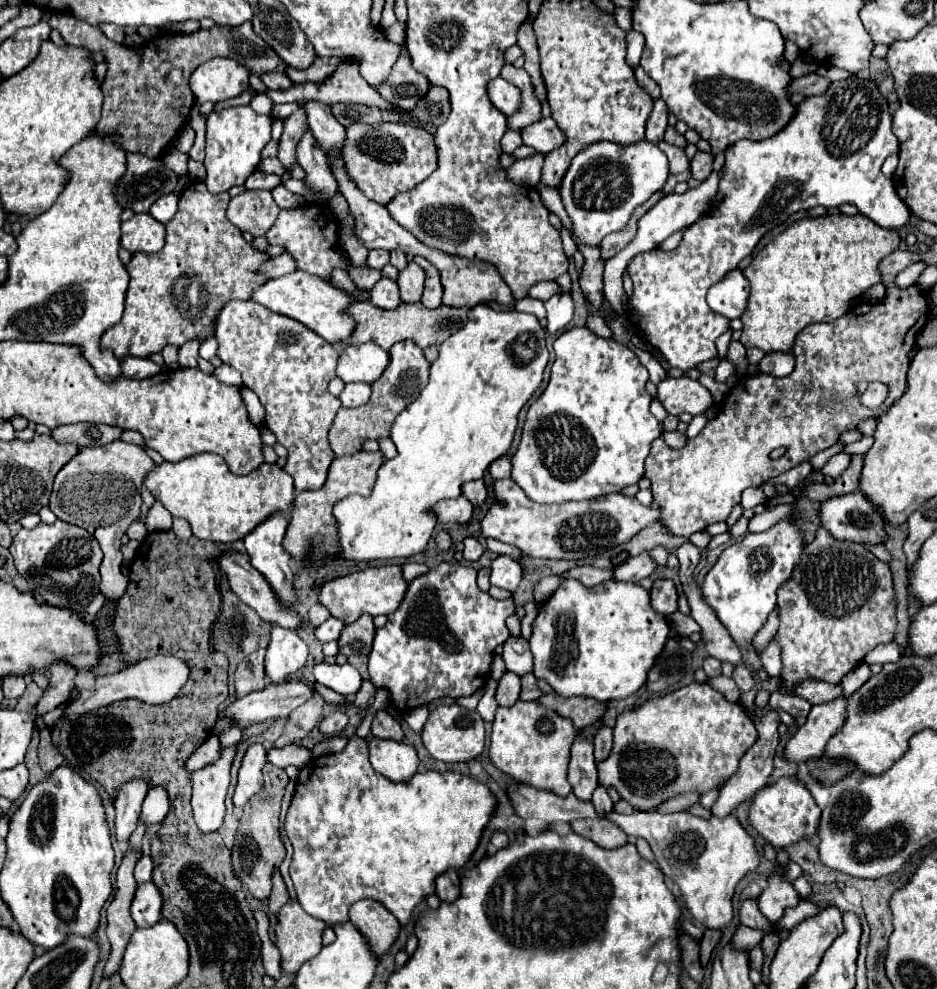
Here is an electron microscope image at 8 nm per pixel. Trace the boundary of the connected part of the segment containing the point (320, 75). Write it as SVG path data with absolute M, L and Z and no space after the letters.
M317 57L311 67L301 69L301 71L291 67L291 69L287 71L287 75L289 75L289 79L291 79L293 83L323 81L323 79L327 79L327 77L333 75L333 71L337 69L337 65L339 65L341 61L345 61L345 57L337 57L337 59L331 59L331 57L329 57L329 59L327 59L327 57Z

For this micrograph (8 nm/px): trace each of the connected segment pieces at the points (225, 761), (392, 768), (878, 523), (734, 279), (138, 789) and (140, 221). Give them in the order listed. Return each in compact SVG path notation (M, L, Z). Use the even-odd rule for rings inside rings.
M235 747L223 749L219 761L193 773L193 819L203 833L213 833L223 825L225 795L233 757Z
M373 737L369 741L369 753L373 769L393 783L409 781L419 769L417 751L403 741Z
M861 491L831 497L821 505L821 523L823 527L841 541L853 541L859 545L885 545L889 535L885 531L885 517L877 505L873 505Z
M733 269L725 279L721 279L717 285L709 289L707 303L715 313L725 315L727 319L737 319L745 311L747 297L749 281L743 277L741 269Z
M133 779L125 783L115 799L115 837L119 843L127 843L129 835L135 831L139 821L141 803L149 791L149 783L143 779Z
M137 213L121 225L121 247L129 253L157 253L165 245L165 225L155 221L149 213Z

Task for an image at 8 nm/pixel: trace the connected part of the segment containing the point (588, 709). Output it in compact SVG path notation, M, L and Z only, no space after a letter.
M557 693L543 695L539 699L545 707L551 707L563 717L569 717L575 725L575 729L585 729L597 721L603 719L607 711L607 703L597 703L589 697L561 697Z

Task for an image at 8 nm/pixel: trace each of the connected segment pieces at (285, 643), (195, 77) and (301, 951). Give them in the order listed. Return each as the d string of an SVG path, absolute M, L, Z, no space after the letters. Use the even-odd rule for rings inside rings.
M273 627L271 643L267 647L265 657L265 675L269 683L283 685L287 679L305 665L307 661L307 645L299 635L291 629Z
M215 57L191 75L191 91L195 103L201 105L205 101L219 103L225 99L233 99L241 95L249 87L249 71L233 59Z
M289 901L279 911L275 925L275 945L281 953L281 969L297 973L301 965L313 959L321 949L321 931L327 925L301 909L297 901Z

